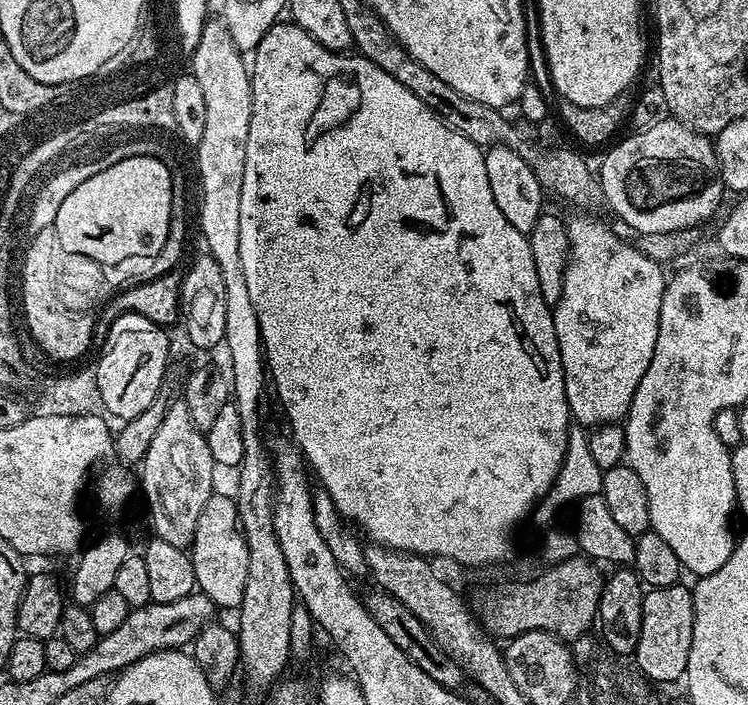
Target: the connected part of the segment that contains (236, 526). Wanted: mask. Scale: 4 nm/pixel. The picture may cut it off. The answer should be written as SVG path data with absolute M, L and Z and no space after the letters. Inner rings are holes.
M214 494L210 502L202 506L202 515L198 517L198 530L194 530L190 555L194 562L197 589L209 596L217 609L239 609L242 590L246 586L248 555L244 533L240 531L240 515L231 495Z

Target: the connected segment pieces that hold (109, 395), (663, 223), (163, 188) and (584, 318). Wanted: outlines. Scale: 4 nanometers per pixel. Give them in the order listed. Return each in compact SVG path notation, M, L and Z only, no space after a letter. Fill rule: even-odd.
M126 314L109 323L108 334L102 340L104 349L100 352L100 361L95 361L94 364L98 390L101 391L105 413L109 417L117 416L117 421L120 422L138 418L138 414L142 414L142 410L146 410L146 406L150 406L161 395L164 371L168 368L168 336L164 332L167 331L161 325L150 322L150 318L142 318L138 314Z
M671 118L629 135L621 144L613 143L613 148L605 154L600 174L598 170L598 192L600 188L609 206L636 234L699 229L699 224L706 223L719 210L720 199L726 195L717 173L713 141ZM691 188L692 200L688 200Z
M125 155L114 166L98 171L71 190L57 212L64 248L72 248L72 252L88 252L88 256L96 256L96 260L120 260L120 256L136 256L136 252L156 252L160 244L166 243L164 228L170 228L170 218L174 214L171 204L174 172L157 156Z
M580 216L568 224L568 268L564 271L564 285L560 300L552 308L554 334L558 342L558 350L562 358L562 374L566 402L571 419L577 425L592 430L601 425L619 425L627 417L630 406L634 402L634 390L638 390L638 382L642 382L642 374L646 374L650 366L650 358L654 358L654 342L658 342L658 318L662 314L662 294L666 283L666 272L661 265L652 260L635 243L627 244L614 229L592 216Z

